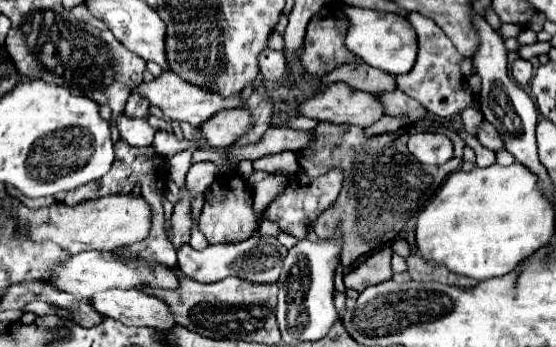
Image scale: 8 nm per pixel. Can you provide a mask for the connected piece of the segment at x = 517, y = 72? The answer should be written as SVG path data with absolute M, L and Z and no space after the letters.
M523 58L515 60L513 66L511 66L511 76L513 76L513 80L515 80L519 86L527 86L529 80L531 80L531 76L533 76L531 62L529 62L529 60L523 60Z

